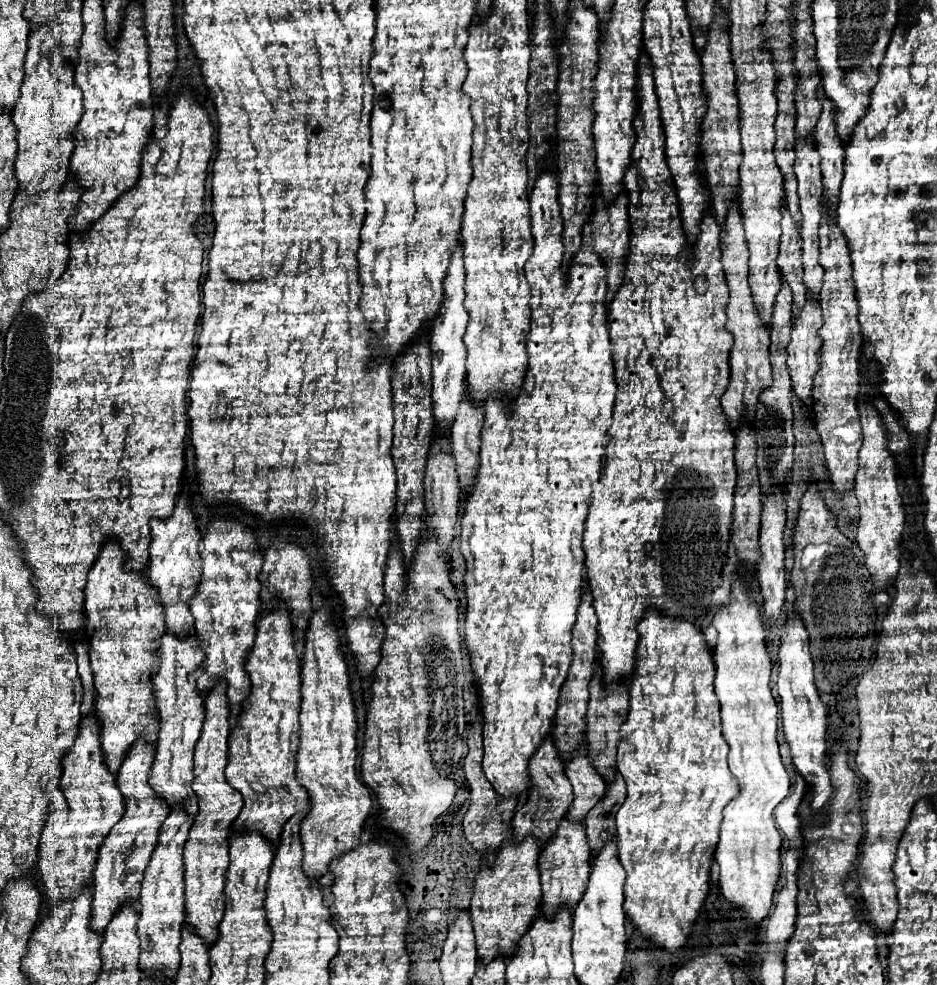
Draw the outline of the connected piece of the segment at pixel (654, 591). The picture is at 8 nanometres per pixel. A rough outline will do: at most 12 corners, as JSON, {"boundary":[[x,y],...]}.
{"boundary":[[630,234],[584,566],[606,680],[712,606],[734,508],[726,278]]}

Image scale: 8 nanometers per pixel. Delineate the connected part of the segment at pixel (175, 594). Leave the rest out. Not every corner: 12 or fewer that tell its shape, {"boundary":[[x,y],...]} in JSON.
{"boundary":[[180,496],[172,518],[152,520],[150,584],[166,630],[194,632],[200,532]]}

